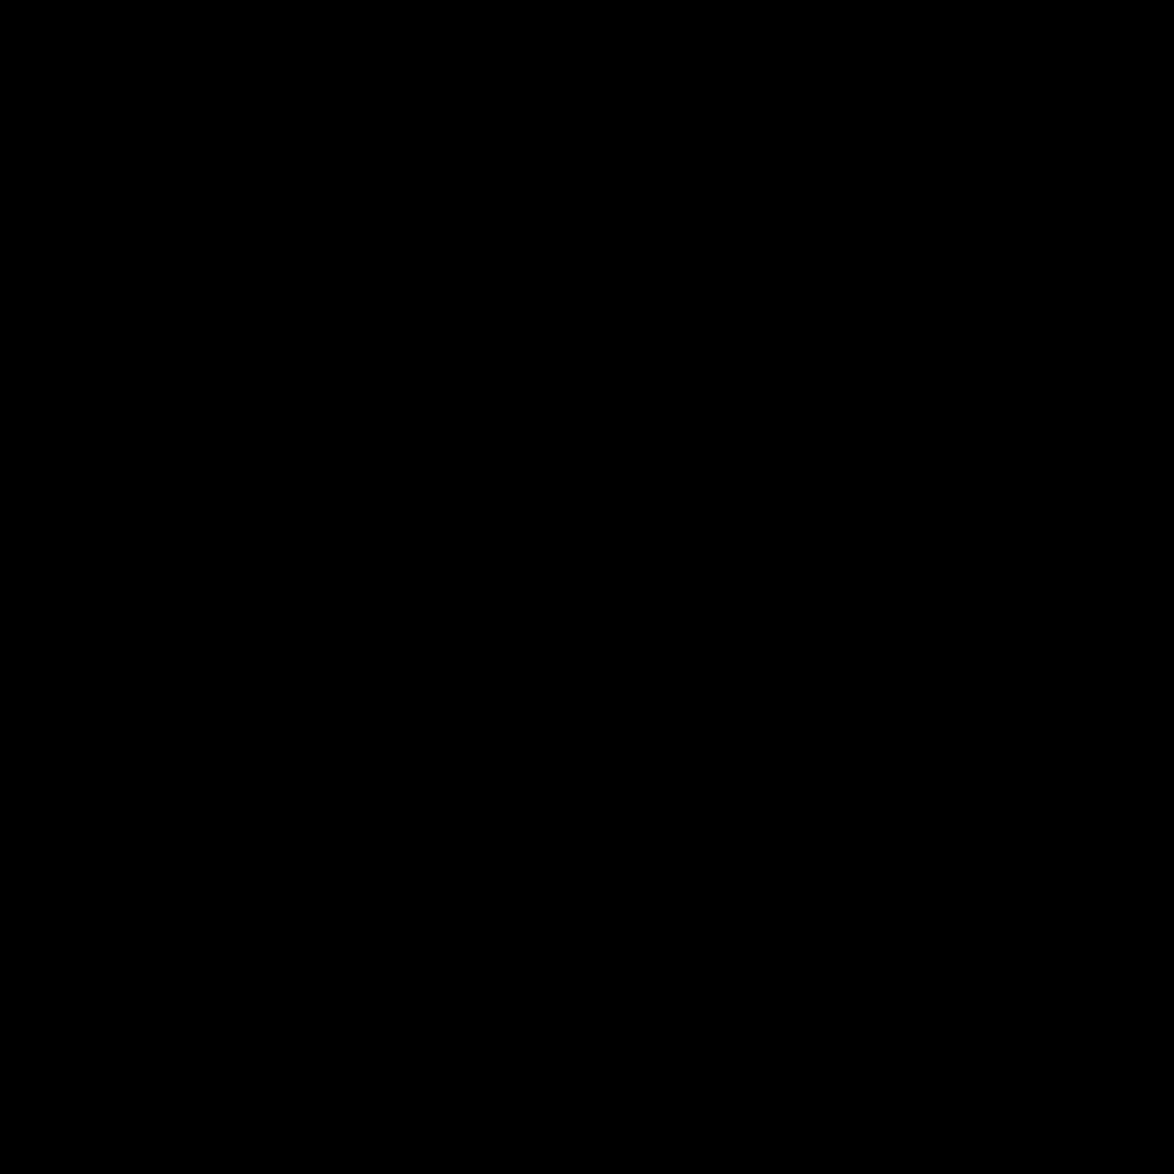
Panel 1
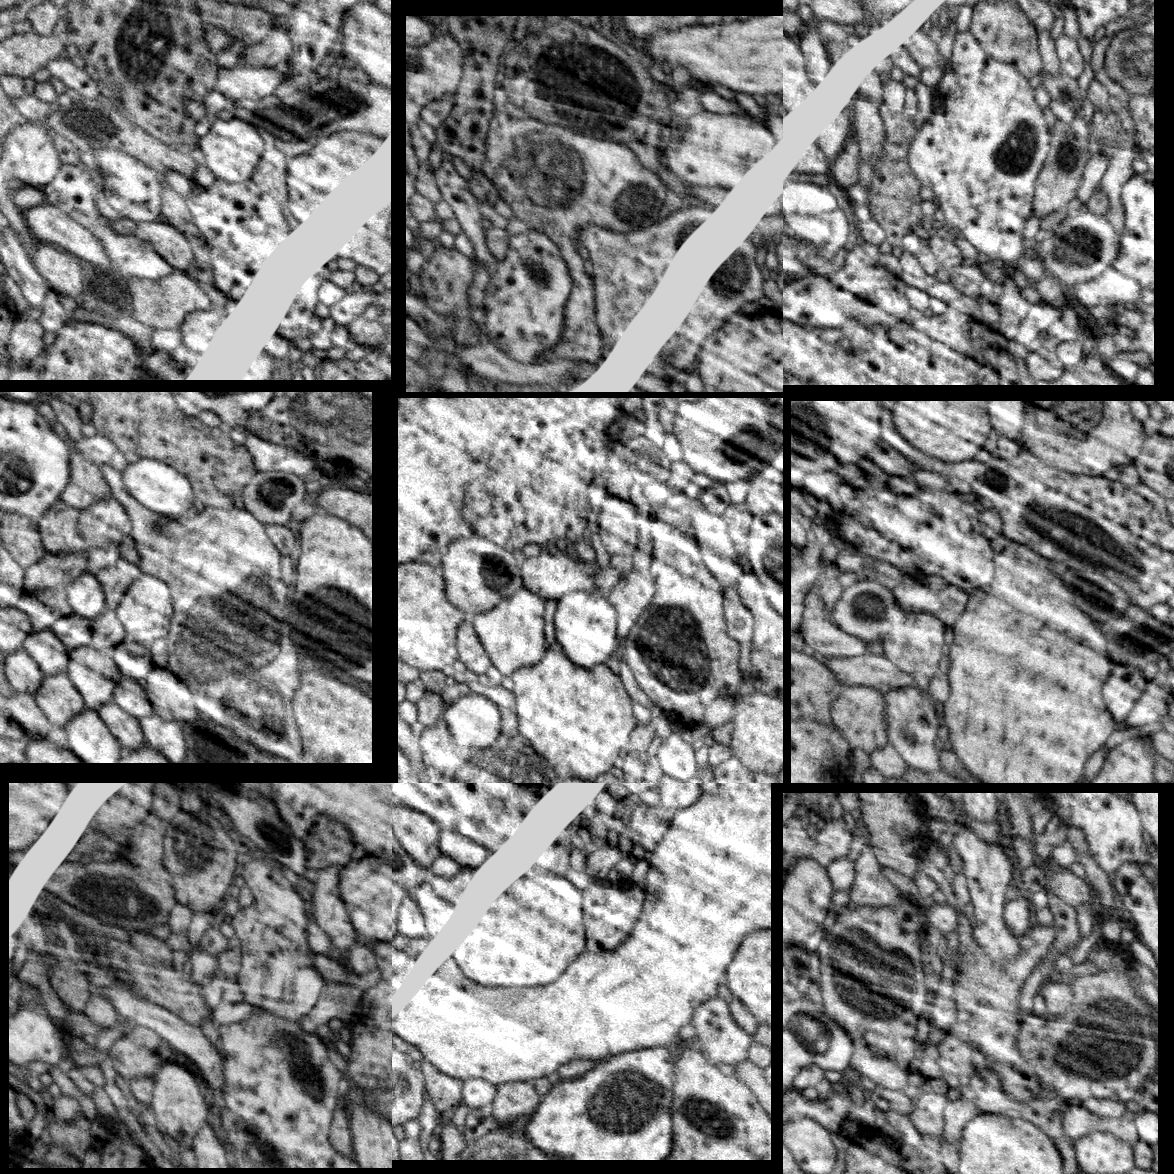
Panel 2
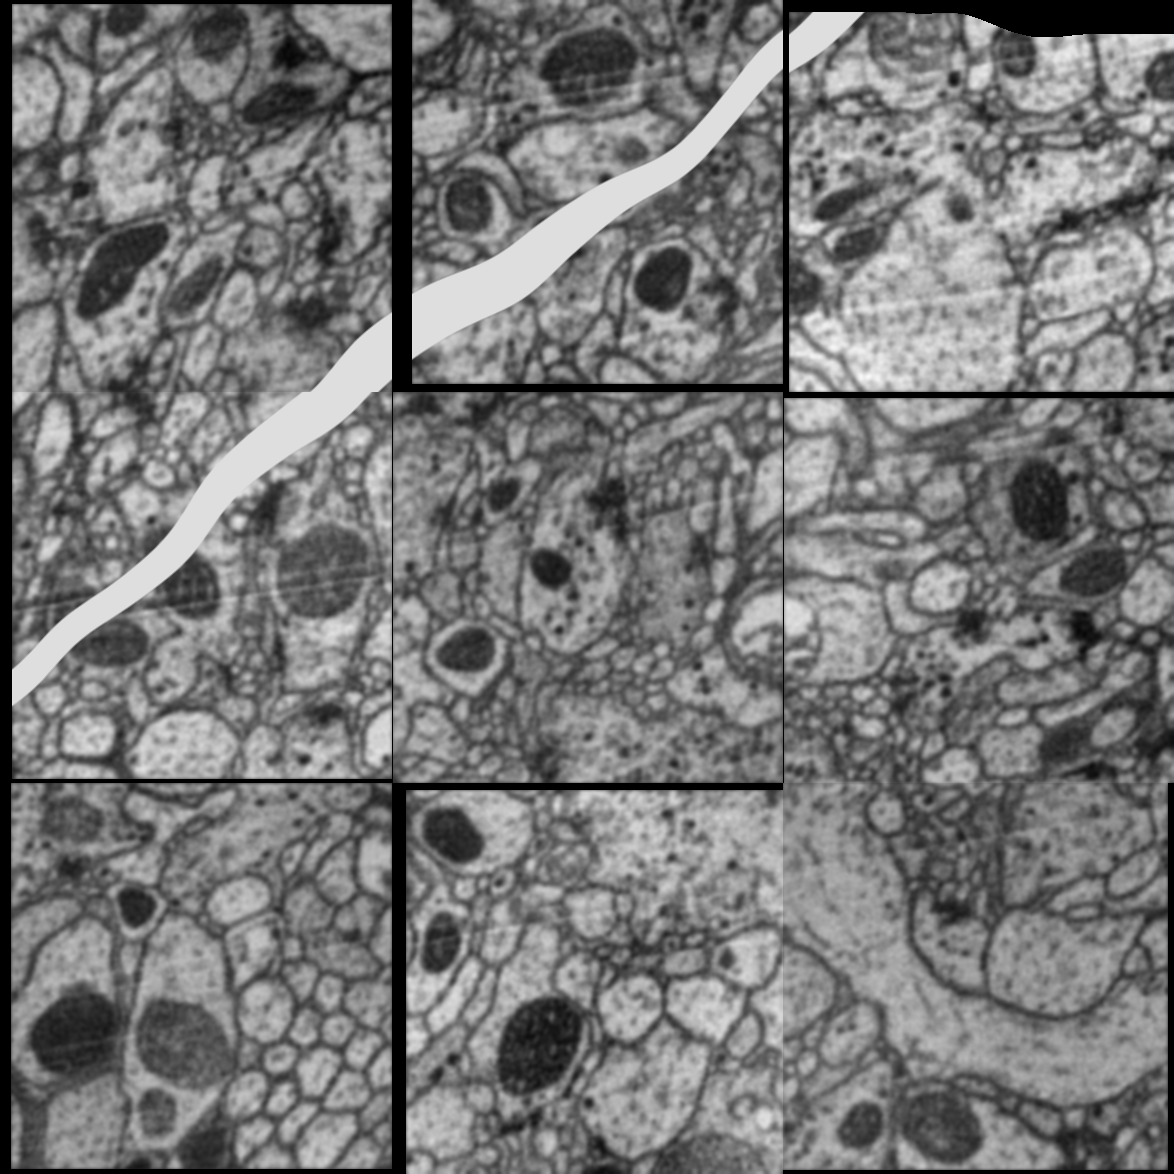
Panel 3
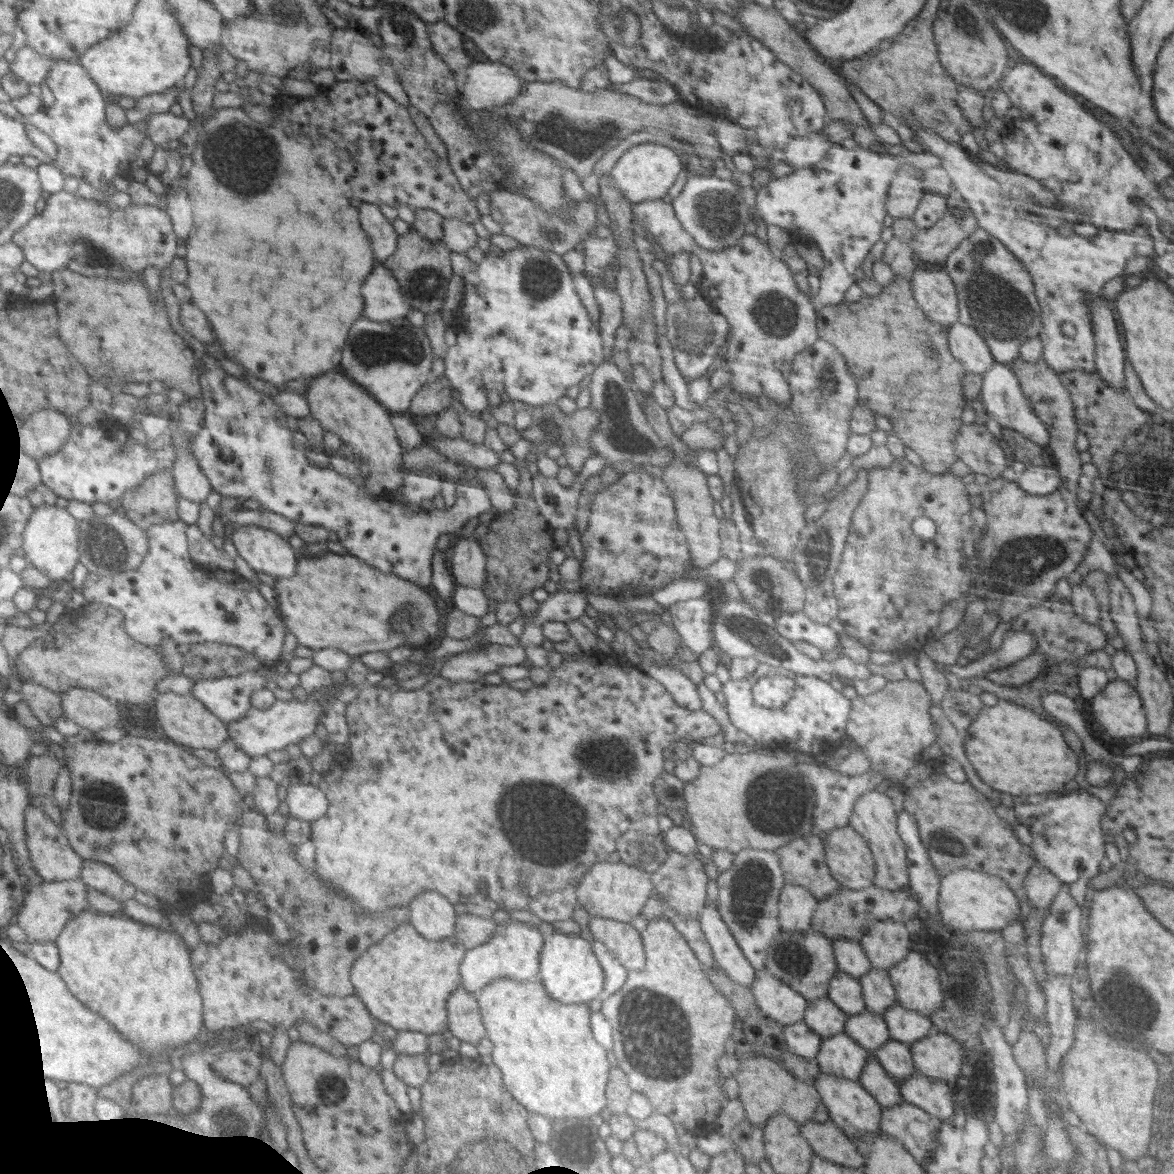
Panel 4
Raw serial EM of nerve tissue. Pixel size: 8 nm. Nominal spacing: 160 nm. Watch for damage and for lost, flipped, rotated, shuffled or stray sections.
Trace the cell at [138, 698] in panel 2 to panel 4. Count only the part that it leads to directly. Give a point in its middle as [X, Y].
[895, 1058]

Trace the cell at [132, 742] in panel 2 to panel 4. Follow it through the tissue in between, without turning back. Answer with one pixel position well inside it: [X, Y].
[879, 1085]

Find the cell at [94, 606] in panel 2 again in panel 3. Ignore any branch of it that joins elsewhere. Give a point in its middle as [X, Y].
[331, 990]

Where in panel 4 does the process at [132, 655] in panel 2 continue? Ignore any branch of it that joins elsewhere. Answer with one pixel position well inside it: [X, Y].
[906, 1027]

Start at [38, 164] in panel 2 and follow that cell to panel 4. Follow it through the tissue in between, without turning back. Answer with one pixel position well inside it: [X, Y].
[50, 541]

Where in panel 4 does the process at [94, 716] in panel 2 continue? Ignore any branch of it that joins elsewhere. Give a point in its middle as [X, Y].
[850, 1108]

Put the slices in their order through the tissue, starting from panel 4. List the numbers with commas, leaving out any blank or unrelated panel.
4, 3, 2

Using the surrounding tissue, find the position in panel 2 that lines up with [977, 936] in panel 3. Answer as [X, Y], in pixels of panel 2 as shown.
[591, 915]

